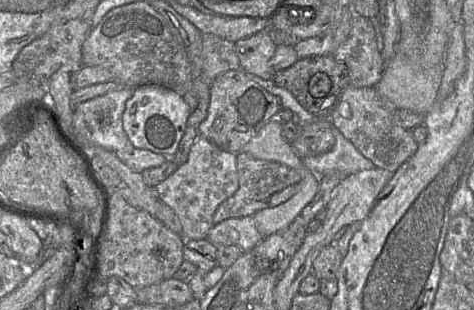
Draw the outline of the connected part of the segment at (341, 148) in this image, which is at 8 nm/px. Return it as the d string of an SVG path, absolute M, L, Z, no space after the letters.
M333 126L335 136L334 147L327 153L302 159L304 167L318 176L329 172L339 172L344 176L363 171L365 168L373 168L373 163L344 137L344 135Z

